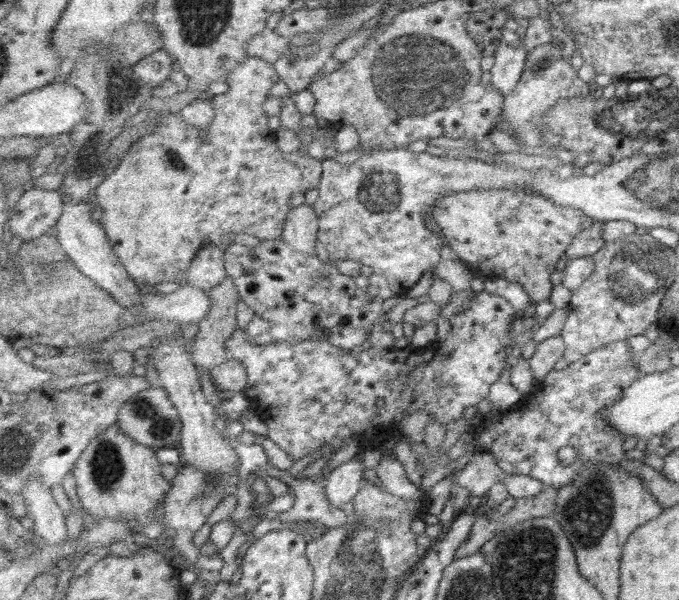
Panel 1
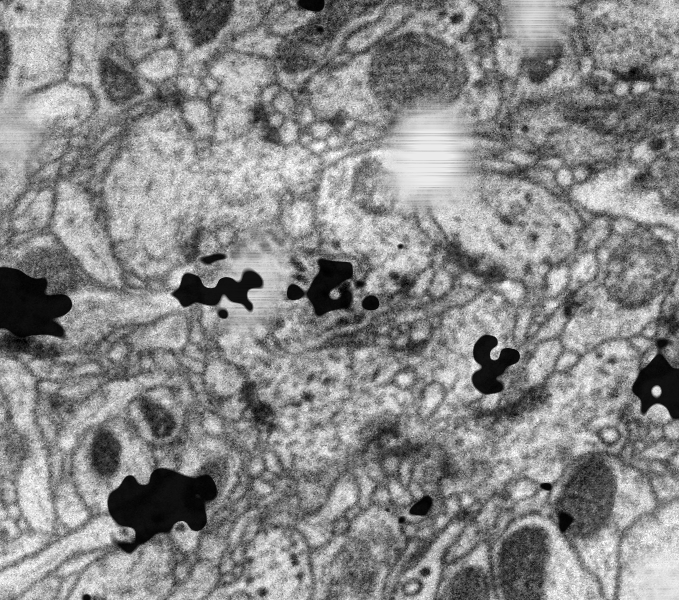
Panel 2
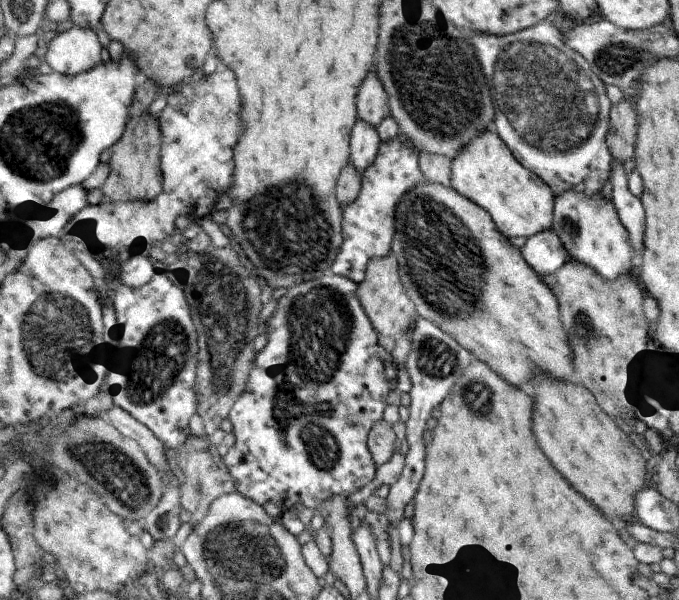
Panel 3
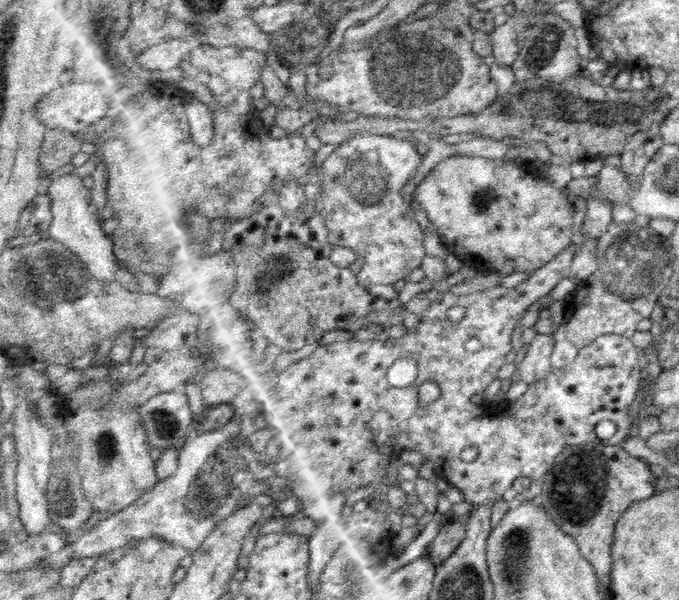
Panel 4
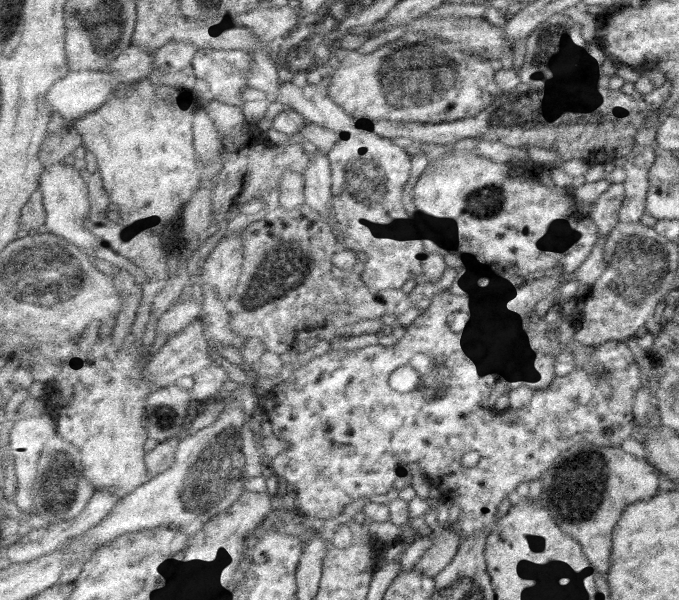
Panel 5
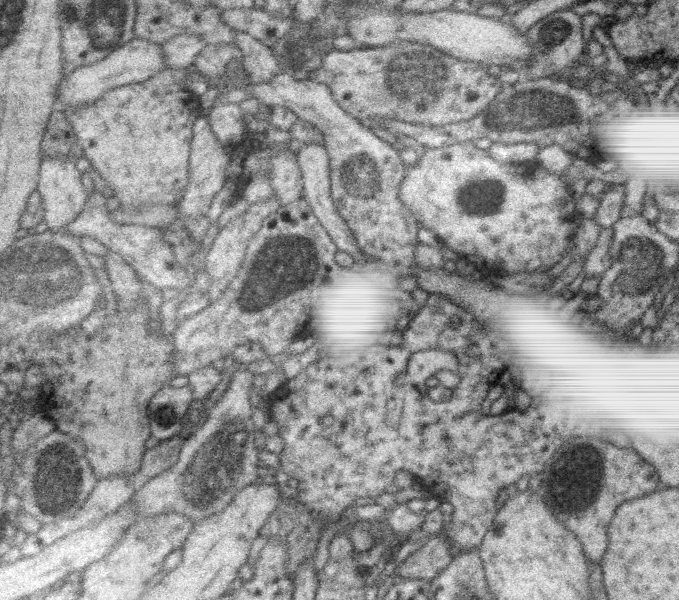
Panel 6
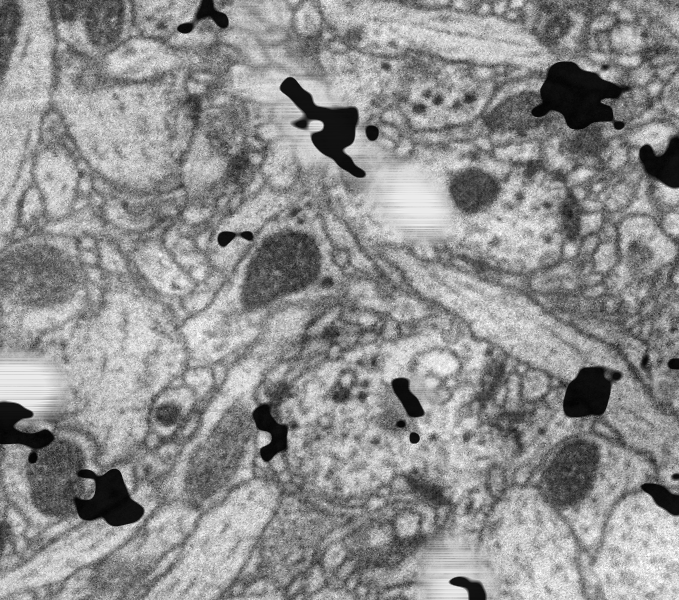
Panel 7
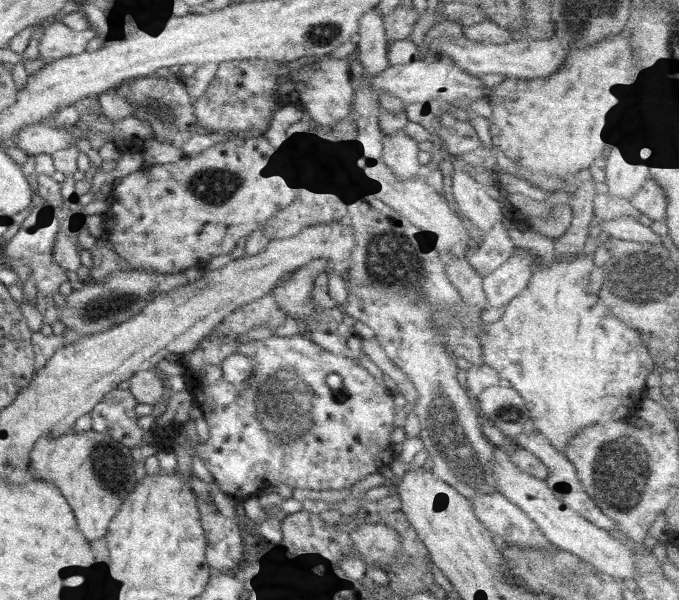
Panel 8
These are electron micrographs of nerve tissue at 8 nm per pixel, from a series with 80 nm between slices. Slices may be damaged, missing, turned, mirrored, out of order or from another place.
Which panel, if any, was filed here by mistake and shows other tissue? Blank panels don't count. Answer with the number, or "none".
3

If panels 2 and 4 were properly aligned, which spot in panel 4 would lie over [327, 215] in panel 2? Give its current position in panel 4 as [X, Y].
[324, 210]

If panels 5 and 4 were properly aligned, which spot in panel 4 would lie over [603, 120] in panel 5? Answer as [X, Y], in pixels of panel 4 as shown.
[600, 115]

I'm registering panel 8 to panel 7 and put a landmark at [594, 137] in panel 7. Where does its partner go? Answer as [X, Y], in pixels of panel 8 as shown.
[84, 137]

